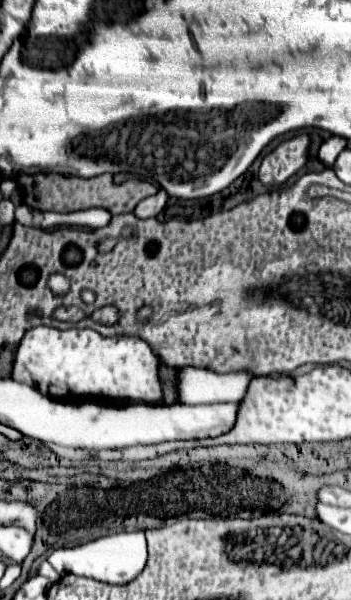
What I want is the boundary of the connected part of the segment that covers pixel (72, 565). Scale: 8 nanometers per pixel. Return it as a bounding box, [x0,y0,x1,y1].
[47,530,147,584]

